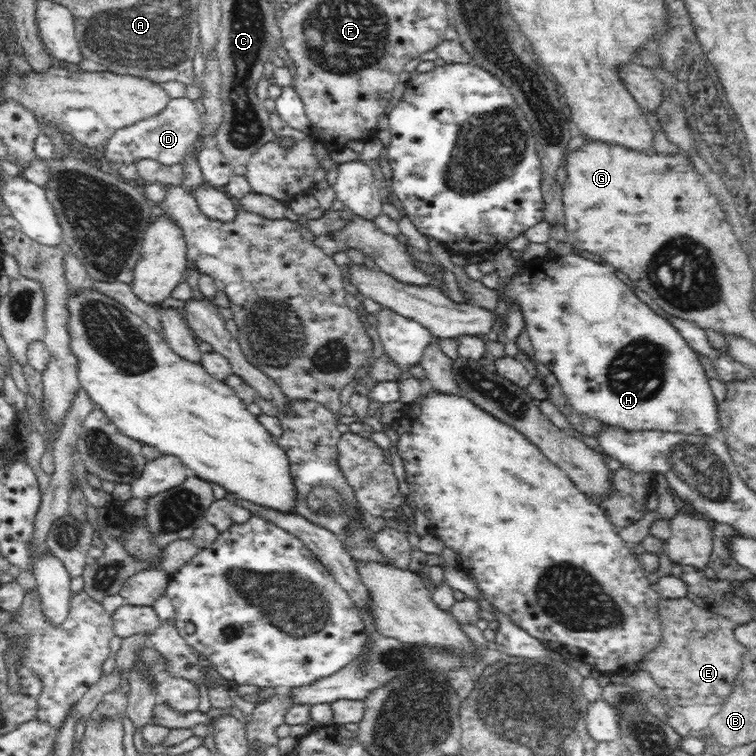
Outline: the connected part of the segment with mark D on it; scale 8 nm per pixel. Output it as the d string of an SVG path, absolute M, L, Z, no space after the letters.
M174 98L162 109L162 112L150 119L140 120L132 127L122 128L106 140L100 158L105 168L116 170L123 164L138 164L142 159L150 159L172 167L180 163L189 147L196 141L203 128L202 110L199 102L190 98Z

